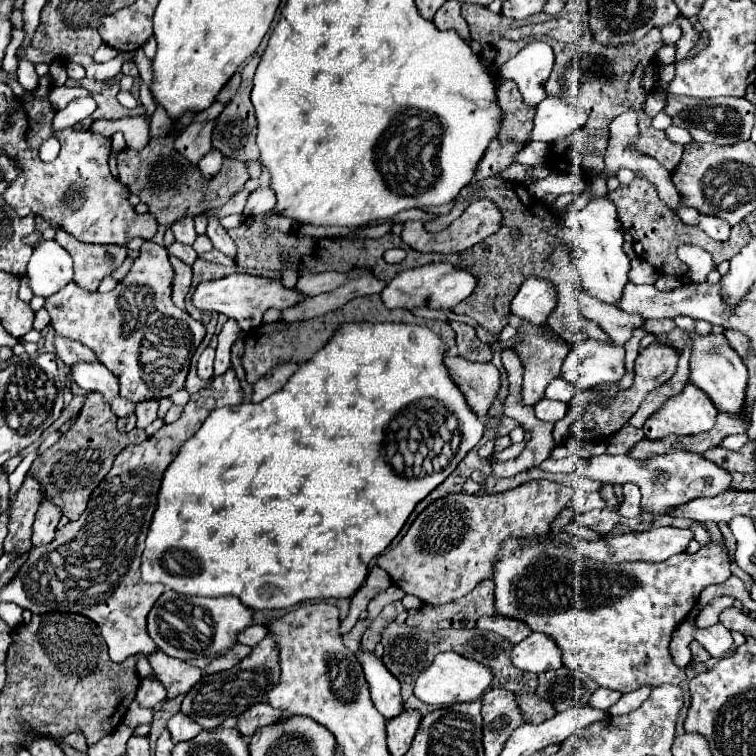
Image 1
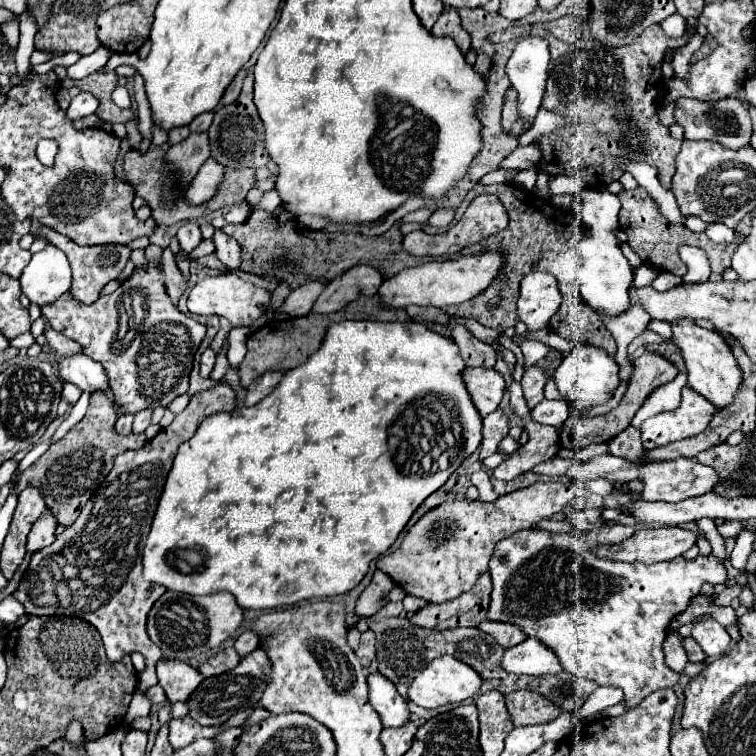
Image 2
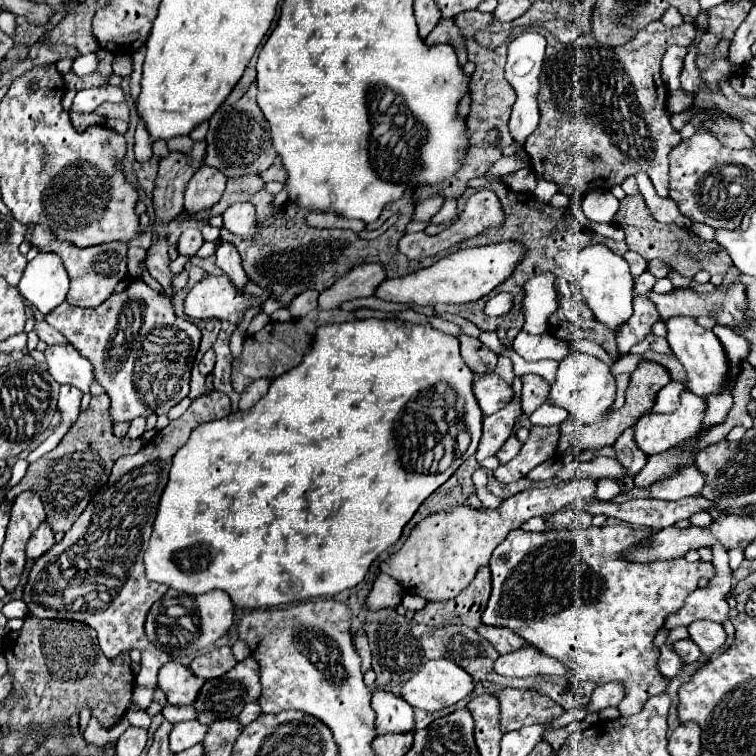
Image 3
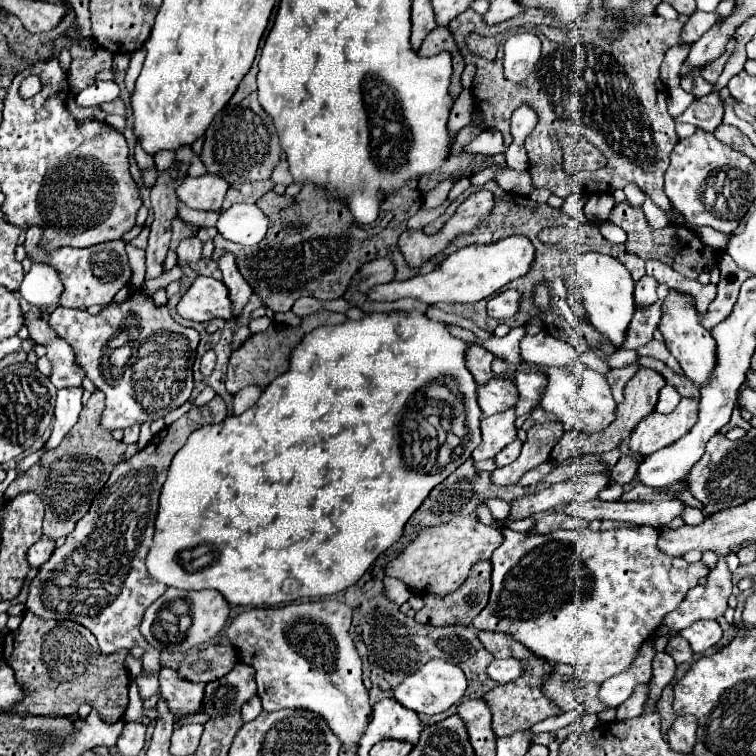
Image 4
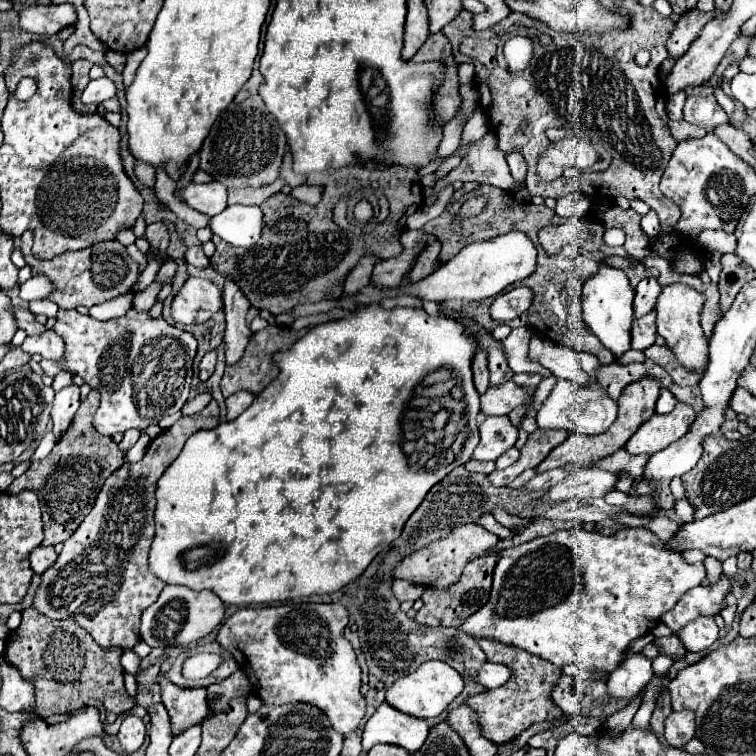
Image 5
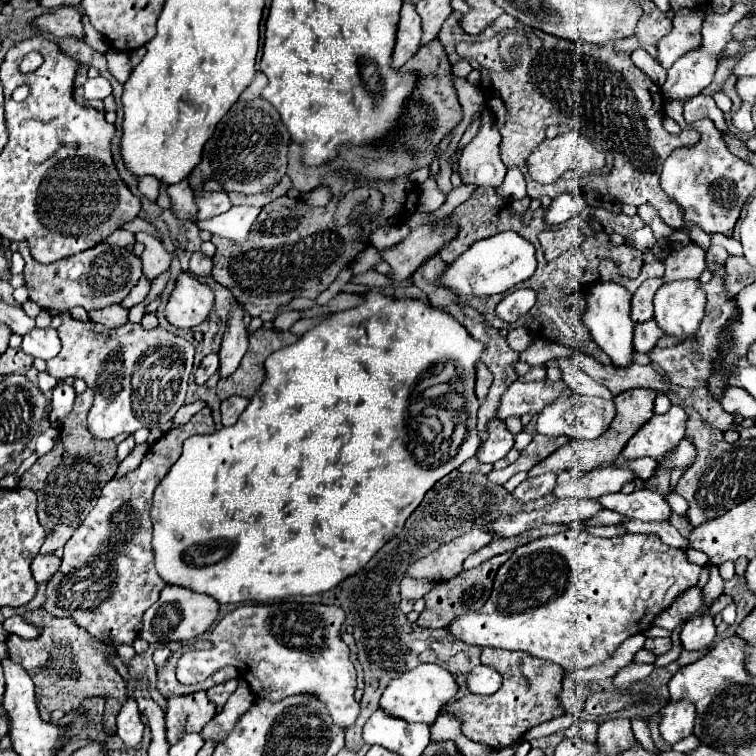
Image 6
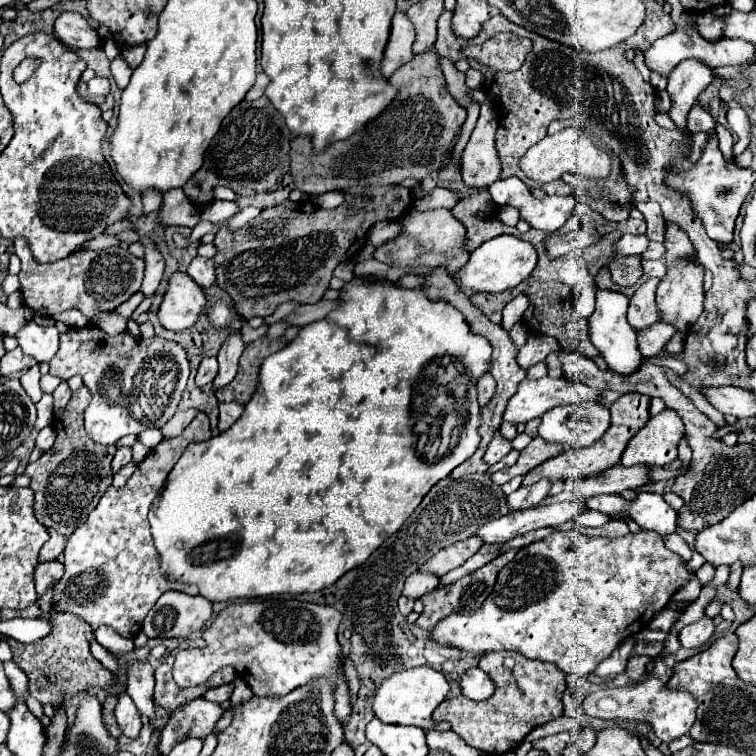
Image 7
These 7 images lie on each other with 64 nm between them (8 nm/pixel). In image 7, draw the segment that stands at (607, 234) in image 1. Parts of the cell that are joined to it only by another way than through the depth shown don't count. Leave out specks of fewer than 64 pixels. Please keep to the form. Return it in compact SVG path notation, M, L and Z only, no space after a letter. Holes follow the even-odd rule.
M598 290L596 292L596 310L588 320L592 344L598 348L598 352L606 360L608 368L620 376L634 374L642 364L642 356L640 356L638 344L636 344L636 330L632 330L632 326L628 326L626 310L628 310L628 298L624 294L612 292L612 290Z

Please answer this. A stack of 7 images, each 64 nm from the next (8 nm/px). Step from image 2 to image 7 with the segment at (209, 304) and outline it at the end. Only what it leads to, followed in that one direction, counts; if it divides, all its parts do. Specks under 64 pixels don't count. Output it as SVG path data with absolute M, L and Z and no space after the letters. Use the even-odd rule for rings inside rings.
M174 272L158 308L158 320L166 330L186 330L190 328L206 306L206 296L202 288L188 278L184 272Z

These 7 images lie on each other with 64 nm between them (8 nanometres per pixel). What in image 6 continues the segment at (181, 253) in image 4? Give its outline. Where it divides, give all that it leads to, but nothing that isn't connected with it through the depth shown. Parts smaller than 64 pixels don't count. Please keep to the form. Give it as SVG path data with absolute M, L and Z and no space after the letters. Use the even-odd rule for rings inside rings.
M194 252L190 258L190 272L196 276L210 276L212 274L212 260L206 258L202 252Z

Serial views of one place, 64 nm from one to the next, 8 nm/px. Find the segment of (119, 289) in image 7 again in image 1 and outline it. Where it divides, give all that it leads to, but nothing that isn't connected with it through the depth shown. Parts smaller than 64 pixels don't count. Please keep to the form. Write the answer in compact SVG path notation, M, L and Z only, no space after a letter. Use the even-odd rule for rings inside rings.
M58 230L54 240L72 256L74 282L86 292L96 292L102 278L110 276L128 256L128 248L76 242L64 230Z

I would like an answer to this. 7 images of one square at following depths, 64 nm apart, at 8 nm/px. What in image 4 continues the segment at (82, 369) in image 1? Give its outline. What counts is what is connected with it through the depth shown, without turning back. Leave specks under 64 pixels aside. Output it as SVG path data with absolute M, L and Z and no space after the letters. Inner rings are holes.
M52 338L46 346L46 358L52 362L52 384L60 388L80 386L84 372L72 362L72 348L62 338Z

